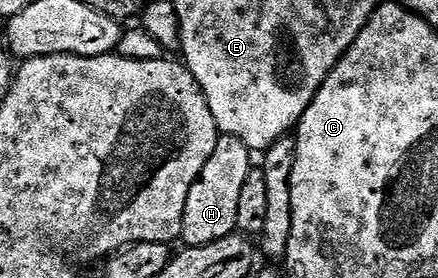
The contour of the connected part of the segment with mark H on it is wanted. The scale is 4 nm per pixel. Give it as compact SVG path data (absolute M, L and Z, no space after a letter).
M221 135L215 145L215 153L211 153L211 161L203 165L203 173L191 185L191 193L187 193L187 205L183 209L183 225L180 242L185 247L202 247L211 245L223 237L237 231L236 213L238 212L239 193L251 170L251 152L239 137Z

